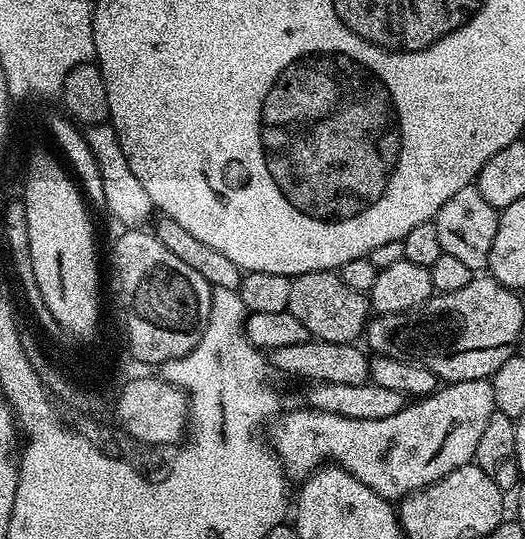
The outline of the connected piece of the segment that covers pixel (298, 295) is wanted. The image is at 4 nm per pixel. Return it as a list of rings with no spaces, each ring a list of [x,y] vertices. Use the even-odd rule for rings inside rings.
[[[336,271],[308,272],[291,279],[291,302],[289,310],[303,322],[310,337],[323,342],[352,344],[362,339],[365,325],[371,319],[371,305],[366,293],[351,290]]]

